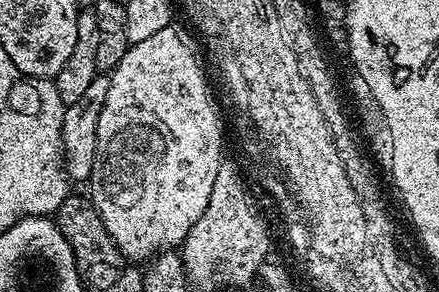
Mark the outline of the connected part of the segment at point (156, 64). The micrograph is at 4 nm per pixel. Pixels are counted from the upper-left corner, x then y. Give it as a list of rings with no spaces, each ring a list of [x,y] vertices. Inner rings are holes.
[[[171,25],[164,29],[158,31],[158,33],[151,34],[146,41],[138,41],[137,43],[131,44],[126,52],[125,56],[122,57],[122,61],[118,62],[116,68],[110,72],[110,89],[106,93],[106,105],[102,105],[102,117],[98,117],[98,137],[96,138],[96,160],[94,161],[94,169],[92,170],[92,177],[90,180],[90,186],[92,186],[92,191],[90,190],[90,198],[92,204],[98,209],[98,213],[102,217],[102,221],[106,225],[106,233],[110,233],[110,237],[114,241],[114,245],[120,250],[124,255],[125,259],[129,261],[140,261],[136,259],[144,259],[143,261],[148,261],[153,258],[157,253],[161,251],[167,251],[169,249],[176,249],[183,244],[184,238],[190,233],[190,229],[194,225],[194,221],[198,221],[198,217],[202,217],[202,213],[206,209],[206,205],[210,201],[210,189],[214,189],[214,177],[218,177],[218,169],[222,160],[225,158],[224,155],[224,131],[220,128],[220,115],[216,112],[216,107],[212,104],[212,95],[208,92],[208,79],[204,76],[204,71],[200,68],[200,63],[202,65],[201,56],[198,54],[196,56],[196,51],[194,48],[188,44],[188,39],[184,35],[180,35],[180,31],[176,28],[176,25]]]

